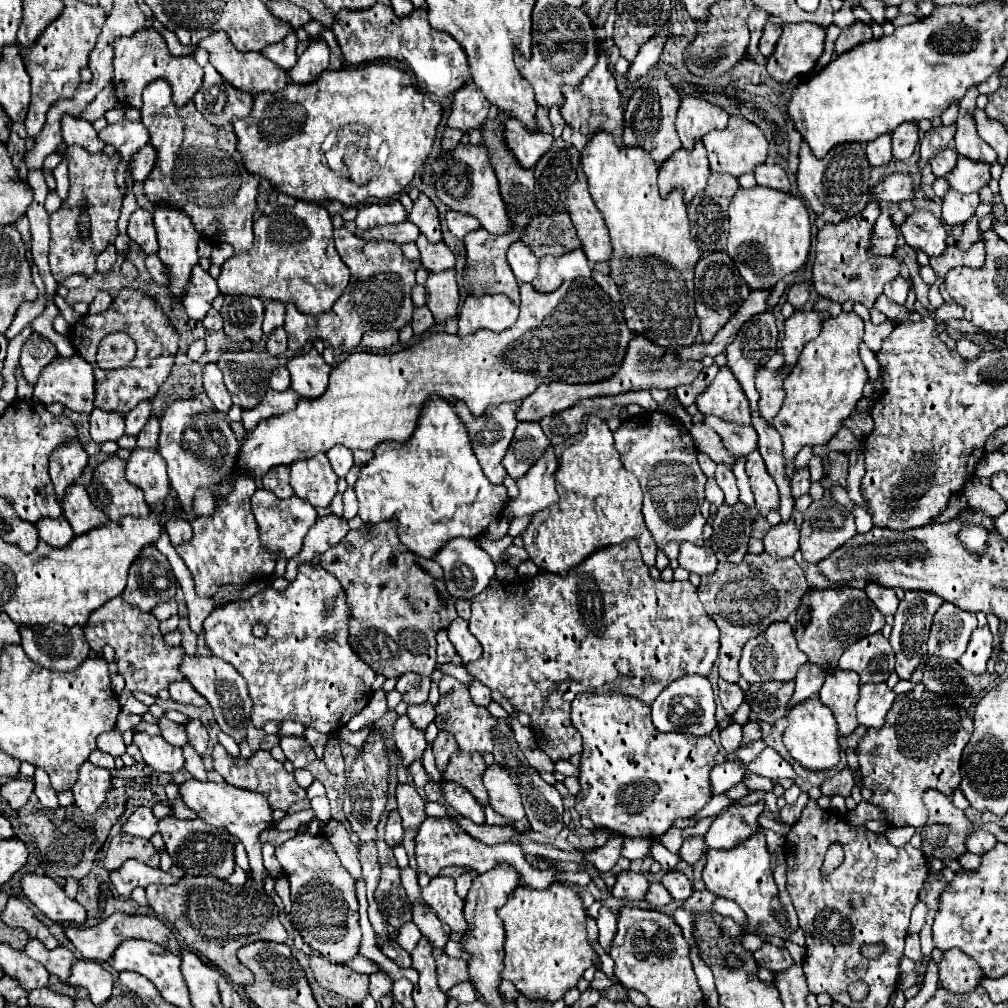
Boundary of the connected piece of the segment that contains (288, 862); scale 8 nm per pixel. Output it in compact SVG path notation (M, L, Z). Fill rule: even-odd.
M301 824L293 838L277 846L277 860L291 884L291 900L295 904L295 914L289 914L289 916L291 916L293 928L299 930L301 938L327 960L349 962L359 952L359 944L361 944L361 928L359 928L359 914L357 914L359 904L355 896L355 882L339 862L327 838L323 834L311 834L307 824Z

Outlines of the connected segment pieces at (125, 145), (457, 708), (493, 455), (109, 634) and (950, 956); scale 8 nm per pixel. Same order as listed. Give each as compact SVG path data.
M123 118L123 120L115 122L115 124L107 124L99 132L99 138L105 140L105 144L115 146L117 152L123 154L123 160L117 168L116 182L121 194L125 196L127 194L125 170L129 156L135 154L137 150L141 150L149 142L149 132L147 132L147 128L143 128L141 122L131 122L127 118Z
M443 676L439 680L439 692L441 692L441 698L439 698L439 704L435 706L437 728L451 732L457 740L457 746L465 752L491 752L491 748L493 748L491 730L493 730L495 720L489 714L489 710L485 706L473 704L467 686L461 684L459 680L455 680L453 676Z
M457 400L455 402L455 412L457 416L461 418L461 422L467 426L467 432L471 436L471 444L473 444L473 452L485 472L485 476L493 482L493 484L501 484L503 478L507 476L505 468L501 466L501 458L505 456L507 452L507 446L513 438L513 432L515 432L515 426L517 426L517 418L515 418L515 412L521 408L521 400L515 400L515 402L503 402L499 406L493 406L493 408L487 408L487 412L483 416L473 416L467 406Z
M119 596L91 612L87 626L85 626L85 638L95 652L101 652L103 646L107 646L107 644L115 648L119 674L125 678L125 682L127 682L125 688L131 692L141 690L141 692L157 698L159 690L169 688L171 682L185 678L179 672L179 660L183 656L183 648L165 646L163 636L159 632L157 618L151 612L145 614L145 612L139 612L137 608L131 608L129 604L123 604L123 600Z
M953 948L943 954L943 960L939 962L939 984L945 990L953 994L963 994L979 986L981 978L983 972L979 972L979 966L975 966L965 952Z

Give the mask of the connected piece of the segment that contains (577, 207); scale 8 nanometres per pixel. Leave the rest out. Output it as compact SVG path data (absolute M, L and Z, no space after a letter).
M587 178L575 180L567 188L567 212L577 228L583 244L583 252L591 262L605 262L611 256L611 242L607 236L607 226L595 202L589 196Z

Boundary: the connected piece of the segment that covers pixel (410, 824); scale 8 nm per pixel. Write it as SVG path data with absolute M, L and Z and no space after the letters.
M397 784L397 808L399 814L403 818L403 828L409 830L417 830L421 820L425 818L425 810L423 810L423 798L417 794L417 790L413 788L413 784Z

